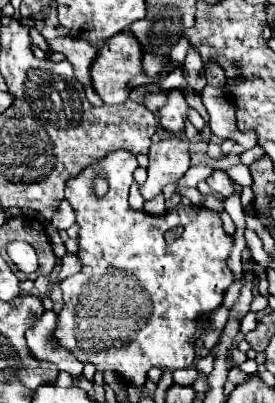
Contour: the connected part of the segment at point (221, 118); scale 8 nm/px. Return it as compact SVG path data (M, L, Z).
M207 85L200 98L209 113L209 127L213 134L222 139L234 139L243 149L251 149L257 144L255 131L239 131L236 125L234 106L222 91Z

